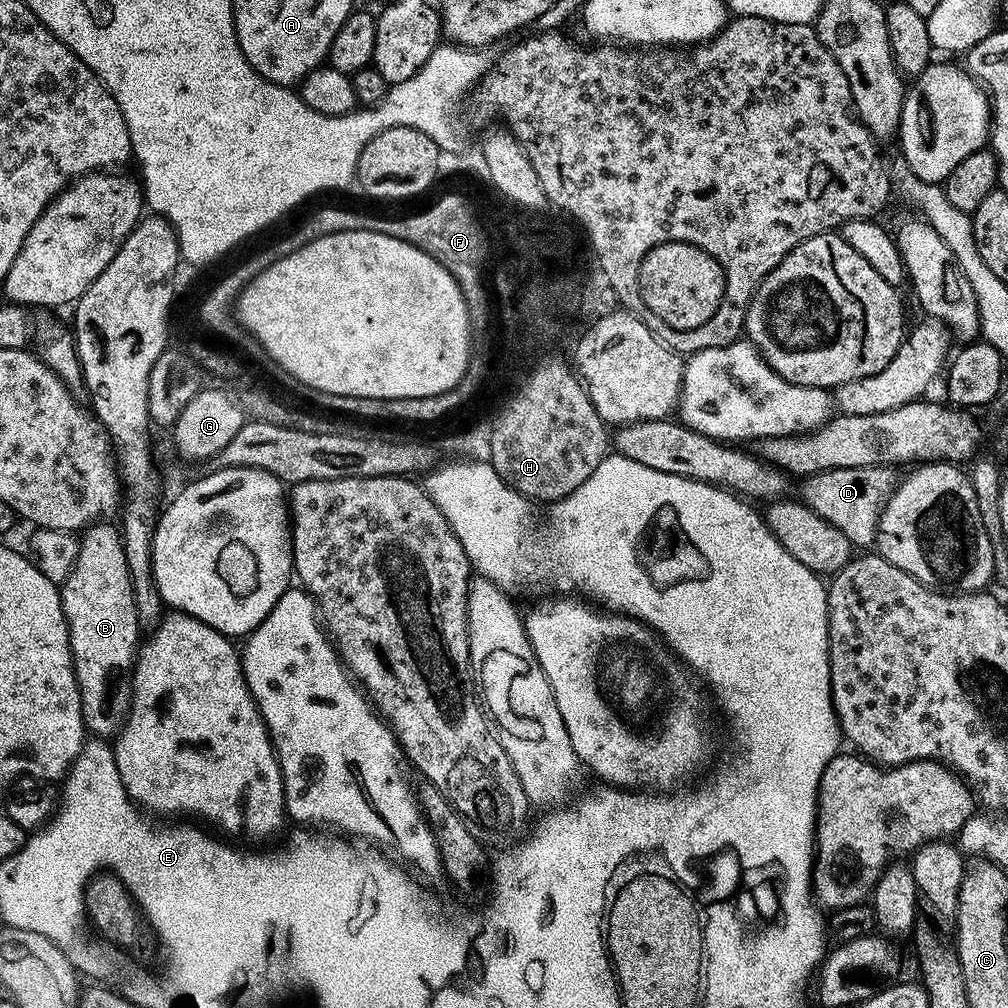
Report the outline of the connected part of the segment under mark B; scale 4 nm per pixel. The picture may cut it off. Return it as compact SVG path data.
M97 522L83 533L82 539L80 540L80 553L76 556L76 564L72 568L72 573L64 579L63 584L59 585L59 589L62 610L64 611L66 622L68 623L68 641L70 642L70 650L72 651L72 669L76 672L76 685L80 691L80 705L82 706L84 727L93 737L96 738L115 737L117 733L119 733L120 729L124 727L124 722L128 718L130 704L126 699L125 689L129 687L129 676L136 663L138 649L142 644L142 633L138 626L138 610L135 608L135 594L132 589L131 572L127 566L124 538L121 535L121 529L117 527L115 523Z

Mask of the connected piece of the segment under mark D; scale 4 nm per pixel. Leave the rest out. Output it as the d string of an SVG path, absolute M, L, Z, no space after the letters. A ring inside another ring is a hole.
M887 464L878 466L858 466L857 468L830 468L803 477L799 495L814 514L826 518L857 549L868 550L876 544L876 534L880 526L880 515L887 506L888 499L898 487L897 469Z

